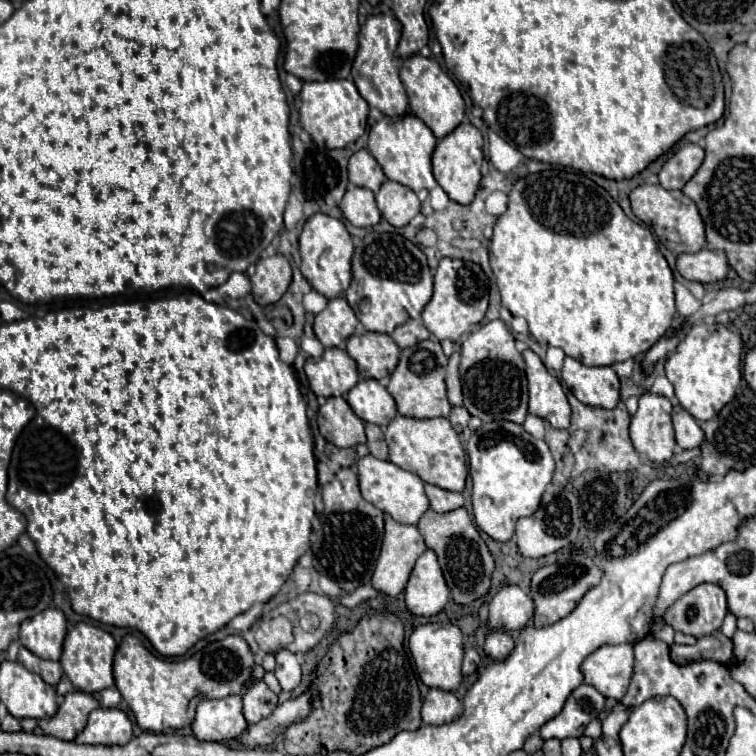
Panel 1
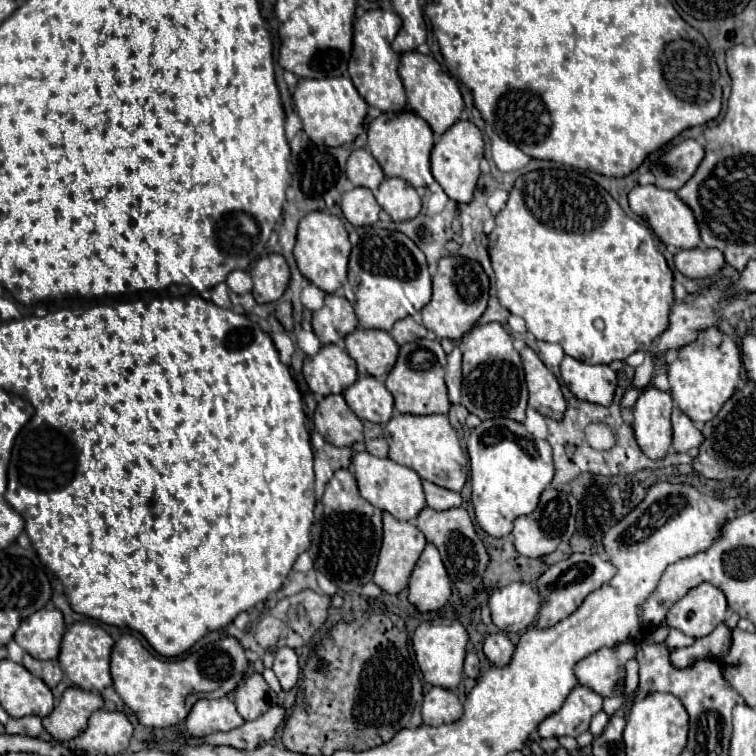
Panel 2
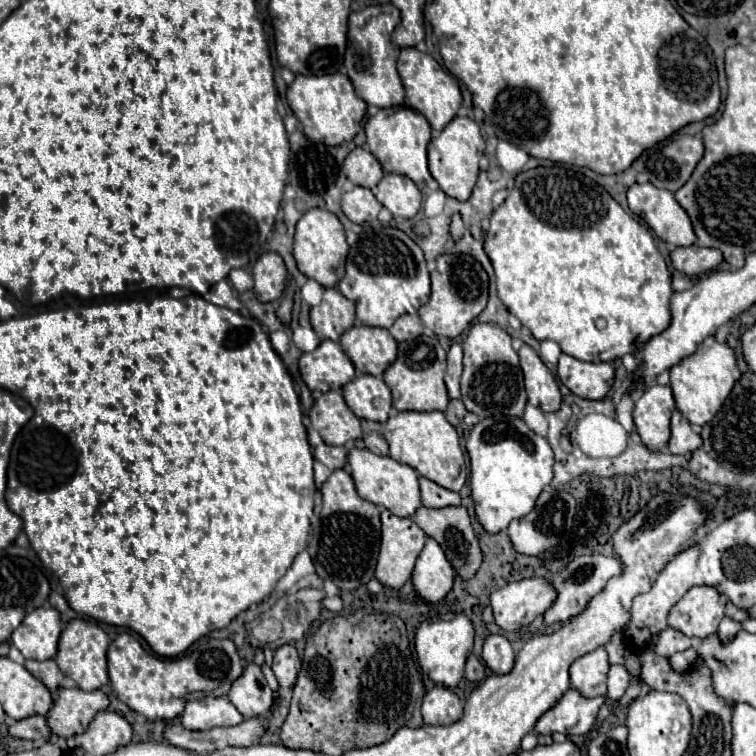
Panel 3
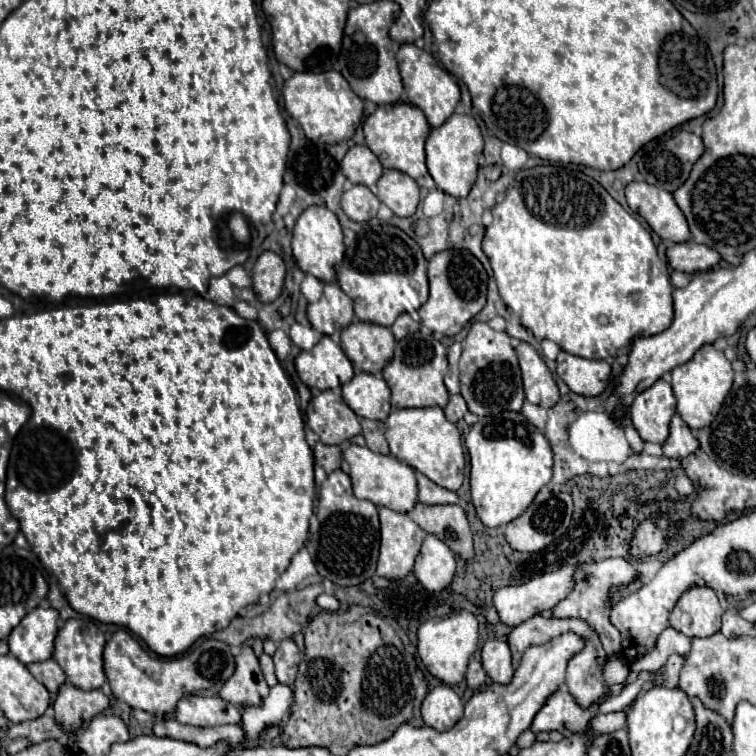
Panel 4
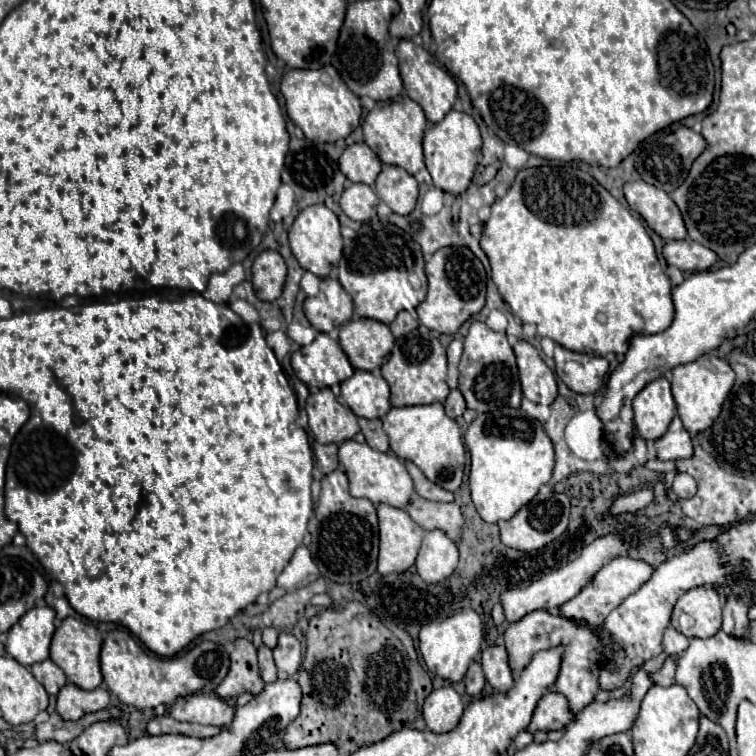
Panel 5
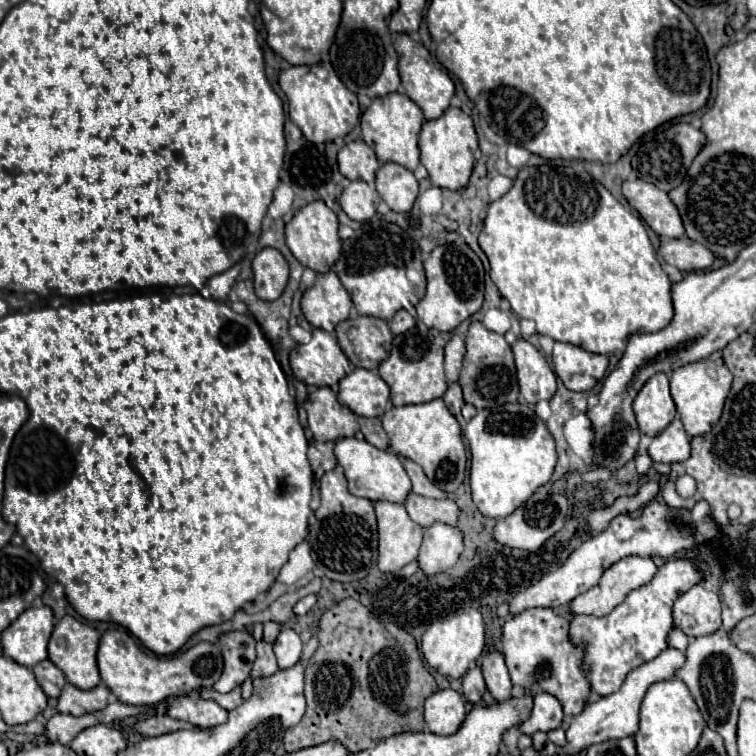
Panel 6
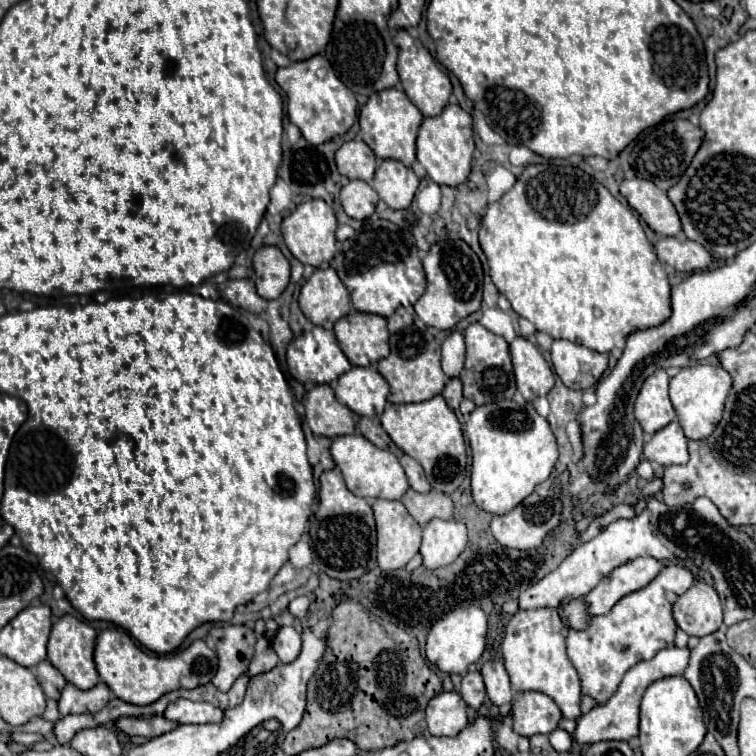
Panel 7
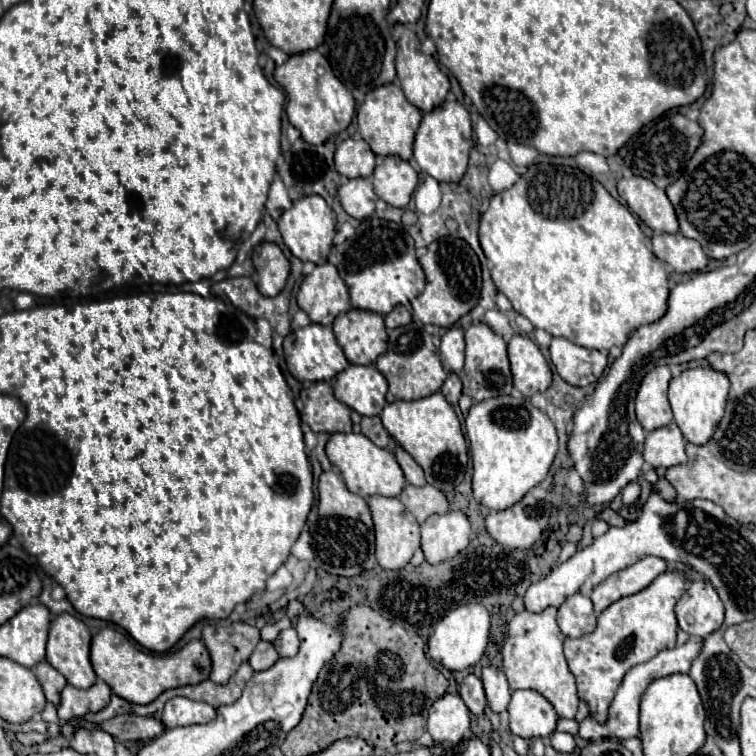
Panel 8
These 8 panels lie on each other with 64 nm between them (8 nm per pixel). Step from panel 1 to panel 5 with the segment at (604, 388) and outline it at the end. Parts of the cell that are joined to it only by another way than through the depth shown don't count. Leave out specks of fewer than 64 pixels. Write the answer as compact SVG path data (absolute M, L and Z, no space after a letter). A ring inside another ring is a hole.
M560 344L554 350L558 378L578 394L594 394L606 378L608 360L602 356L572 352Z

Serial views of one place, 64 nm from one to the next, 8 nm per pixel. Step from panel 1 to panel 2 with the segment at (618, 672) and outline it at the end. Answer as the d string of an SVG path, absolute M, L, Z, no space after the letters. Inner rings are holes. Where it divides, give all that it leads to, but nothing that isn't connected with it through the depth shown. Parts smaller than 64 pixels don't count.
M624 642L618 648L600 648L574 666L576 680L580 686L590 688L602 698L618 696L622 694L622 686L616 690L616 684L624 678L624 664L634 658L634 654L636 646L630 642Z

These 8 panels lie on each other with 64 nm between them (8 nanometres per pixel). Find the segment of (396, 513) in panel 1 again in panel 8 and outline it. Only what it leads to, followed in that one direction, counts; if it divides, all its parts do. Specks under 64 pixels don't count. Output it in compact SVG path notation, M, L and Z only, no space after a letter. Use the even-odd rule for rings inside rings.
M336 432L326 442L326 456L330 462L340 470L346 486L350 492L366 498L366 496L398 496L402 488L406 486L402 468L398 466L392 452L378 448L374 442L370 442L364 434L354 432Z

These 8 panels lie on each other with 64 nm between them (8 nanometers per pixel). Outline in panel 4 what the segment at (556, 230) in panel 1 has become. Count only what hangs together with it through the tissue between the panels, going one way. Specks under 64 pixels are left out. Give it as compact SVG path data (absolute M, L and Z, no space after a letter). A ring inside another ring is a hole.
M552 164L536 166L530 170L520 170L516 174L514 186L508 190L504 200L492 208L492 224L486 228L486 236L482 240L482 250L492 264L500 298L520 318L522 326L532 330L538 340L548 338L548 340L556 342L562 350L572 352L576 356L596 360L596 358L610 358L610 354L612 356L626 354L630 350L632 340L636 340L640 336L654 336L656 332L664 332L664 328L668 328L668 324L672 324L674 312L672 312L670 274L668 274L666 262L662 262L658 258L658 252L656 252L650 232L634 216L630 216L592 176L586 176L584 172L566 170L562 166L552 166Z

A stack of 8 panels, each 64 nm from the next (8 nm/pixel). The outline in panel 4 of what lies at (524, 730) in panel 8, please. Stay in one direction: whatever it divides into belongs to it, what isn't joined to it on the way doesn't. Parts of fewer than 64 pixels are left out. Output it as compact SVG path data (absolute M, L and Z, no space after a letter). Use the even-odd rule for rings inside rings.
M556 690L554 694L548 696L544 706L536 714L530 730L532 732L558 730L564 736L572 732L582 732L588 726L588 720L596 714L596 708L598 704L580 708L566 690Z

